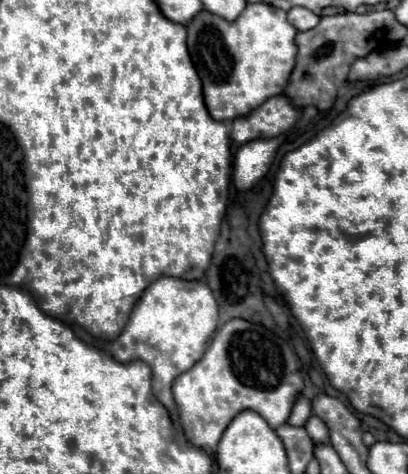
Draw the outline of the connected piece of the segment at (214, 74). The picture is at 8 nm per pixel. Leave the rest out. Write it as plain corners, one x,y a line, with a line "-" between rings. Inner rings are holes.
248,3
236,21
226,21
204,9
186,25
186,29
188,51
202,81
204,103
216,121
232,121
240,115
248,115
248,111
256,109
266,99
280,95
280,87
284,87
284,79
288,79
288,71
292,71
292,59
296,59
296,45
292,39
298,33
288,23
284,11
266,3

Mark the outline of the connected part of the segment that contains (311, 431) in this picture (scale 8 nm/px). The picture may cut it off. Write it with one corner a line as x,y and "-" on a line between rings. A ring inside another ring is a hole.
312,415
306,423
306,431
310,435
310,439
316,443
316,445
322,445
322,443
328,443
328,427
324,425
324,421
316,415

